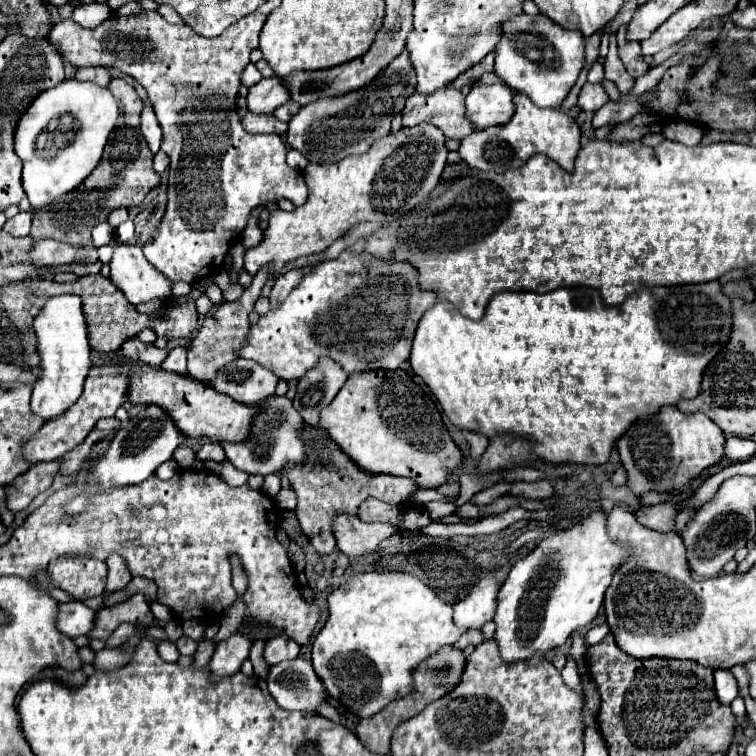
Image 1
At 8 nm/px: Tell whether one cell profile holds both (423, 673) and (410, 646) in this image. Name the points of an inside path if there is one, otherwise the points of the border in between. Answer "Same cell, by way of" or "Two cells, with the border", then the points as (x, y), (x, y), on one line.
Two cells, with the border (382, 709), (413, 690), (412, 670), (421, 661), (424, 661), (429, 655), (436, 653), (441, 647), (455, 644)

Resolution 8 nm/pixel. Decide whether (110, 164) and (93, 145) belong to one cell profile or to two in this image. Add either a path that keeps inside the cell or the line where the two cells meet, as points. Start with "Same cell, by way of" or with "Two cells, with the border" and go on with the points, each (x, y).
Two cells, with the border (65, 196), (79, 188), (79, 185), (91, 175), (95, 167), (98, 167), (110, 136), (118, 127), (121, 116), (120, 105), (116, 102), (113, 95)

